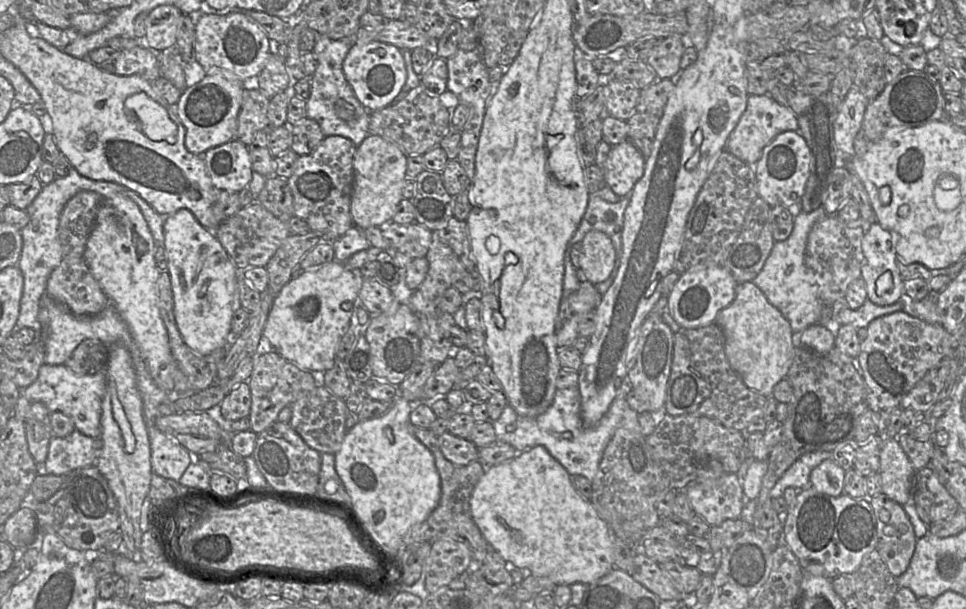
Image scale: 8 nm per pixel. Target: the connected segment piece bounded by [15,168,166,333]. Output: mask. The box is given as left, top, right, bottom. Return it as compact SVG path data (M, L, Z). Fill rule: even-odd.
M72 168L67 176L55 178L51 183L43 185L34 201L26 208L29 215L29 222L21 230L22 250L16 265L23 275L24 285L20 303L20 313L15 325L15 330L31 328L36 333L39 333L42 330L42 325L39 321L40 300L45 294L47 294L47 282L50 274L62 260L62 248L58 237L60 215L68 200L83 190L94 191L102 196L103 199L109 199L115 195L129 197L138 205L144 219L146 220L153 236L155 247L156 245L164 246L163 224L166 218L157 213L136 192L114 182L86 178L80 175L75 168Z

